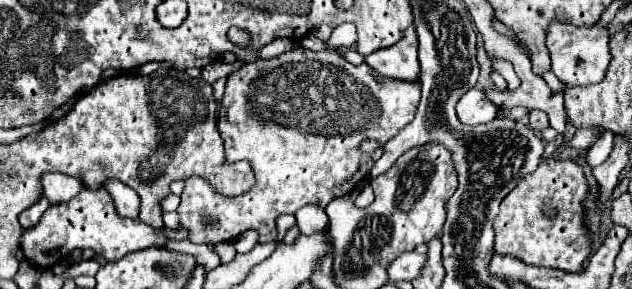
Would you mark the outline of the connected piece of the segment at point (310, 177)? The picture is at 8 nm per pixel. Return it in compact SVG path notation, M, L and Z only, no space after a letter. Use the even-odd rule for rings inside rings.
M295 48L295 50L289 50L285 54L281 54L279 58L271 58L271 60L257 60L253 64L247 64L243 66L243 70L239 72L233 72L227 80L227 88L225 88L225 94L223 94L223 100L221 100L221 110L219 110L219 132L221 132L221 138L225 142L225 154L227 154L227 160L247 160L255 172L255 186L241 194L239 198L223 198L223 196L217 196L213 192L213 188L209 188L209 183L201 177L191 177L184 181L183 194L181 194L181 204L177 208L177 214L179 214L179 226L175 230L187 230L187 240L195 242L195 244L215 244L215 242L221 242L223 238L225 240L235 240L237 236L241 236L243 232L247 230L255 230L259 234L259 242L269 242L269 240L275 240L277 236L277 228L275 228L275 220L279 214L283 212L297 212L301 206L305 204L321 204L323 208L333 200L333 198L339 198L339 196L345 196L347 192L351 192L367 174L369 174L369 168L373 168L375 160L381 156L383 148L377 148L373 154L363 154L357 146L363 142L363 140L377 140L381 144L385 144L387 140L391 140L393 136L399 134L401 128L405 128L405 124L409 124L417 112L417 104L419 104L419 80L417 84L413 82L403 82L403 80L389 80L389 78L383 78L379 76L377 72L373 72L373 68L369 68L367 64L361 64L361 66L353 66L349 64L339 52L329 52L329 50L323 50L323 52L311 52L311 50L305 50L305 48ZM203 214L209 214L215 218L213 226L207 226L207 230L203 230L203 224L199 222L199 218Z

